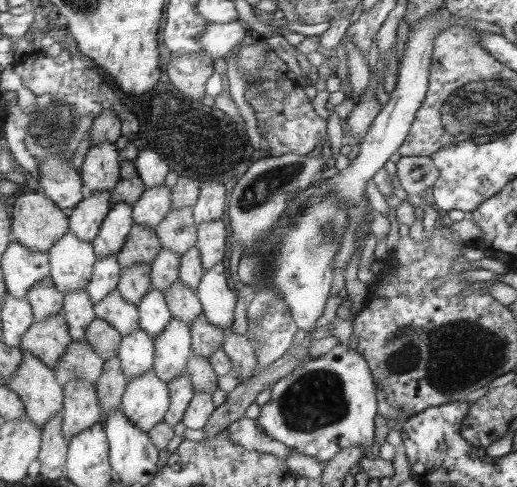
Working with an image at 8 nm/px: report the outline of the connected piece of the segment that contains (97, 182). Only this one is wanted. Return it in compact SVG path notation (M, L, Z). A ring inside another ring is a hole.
M104 141L91 146L81 165L81 178L84 181L84 192L112 191L120 181L119 151L115 143Z

